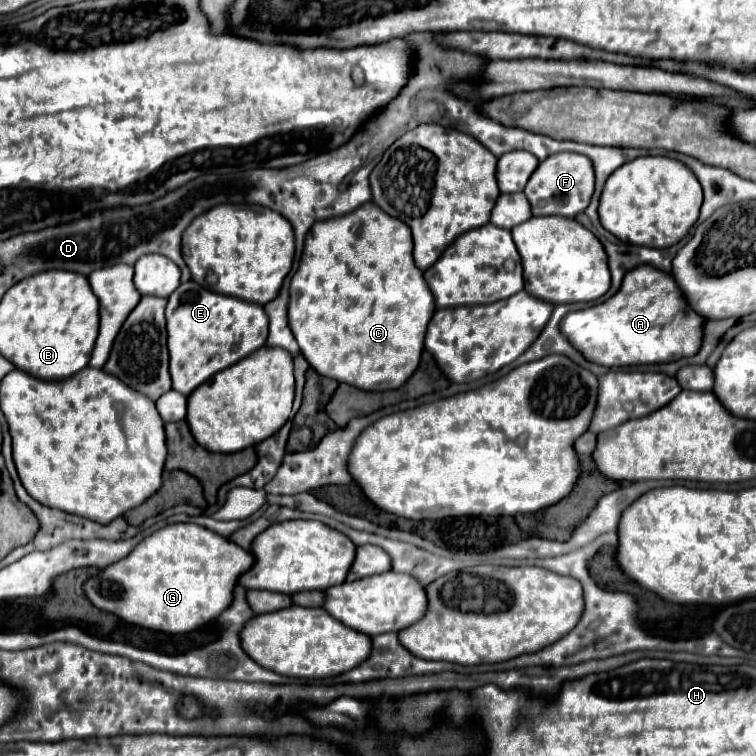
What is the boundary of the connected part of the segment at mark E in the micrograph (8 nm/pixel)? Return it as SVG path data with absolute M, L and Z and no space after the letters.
M196 281L178 285L168 297L165 317L168 321L169 372L174 389L186 397L214 373L260 349L268 337L268 317L262 305L208 291Z

